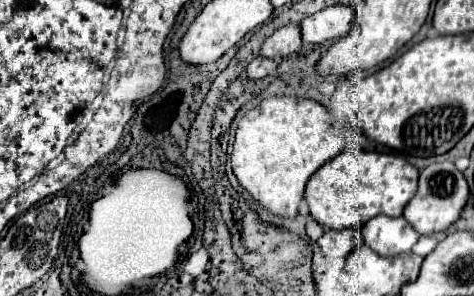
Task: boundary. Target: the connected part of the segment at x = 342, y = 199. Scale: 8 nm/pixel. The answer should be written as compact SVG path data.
M344 150L336 158L322 164L306 184L306 200L310 214L324 228L356 228L366 220L386 214L402 216L404 206L416 192L418 168L408 164L394 152L366 152L366 150Z

